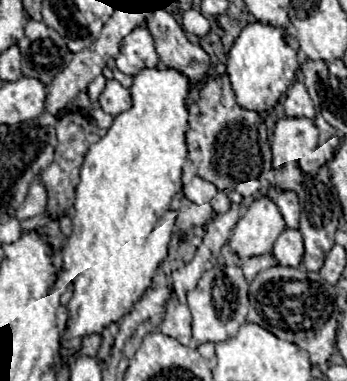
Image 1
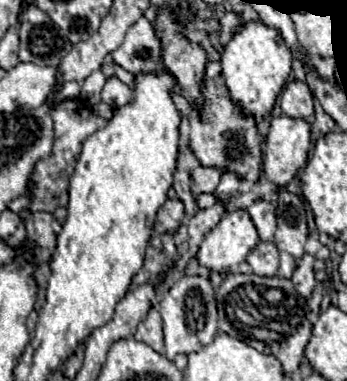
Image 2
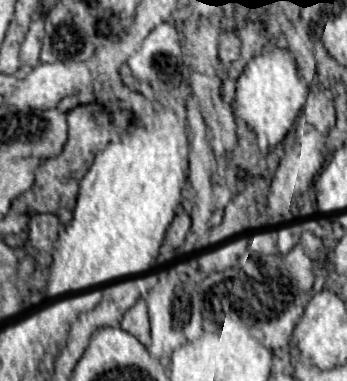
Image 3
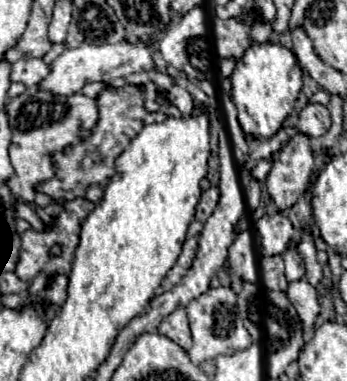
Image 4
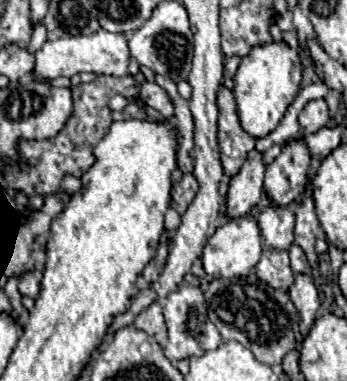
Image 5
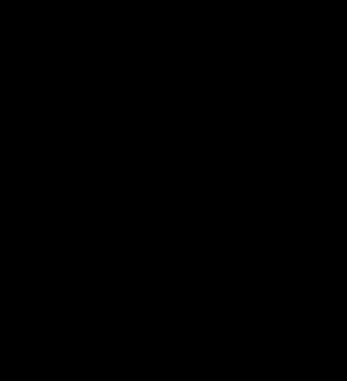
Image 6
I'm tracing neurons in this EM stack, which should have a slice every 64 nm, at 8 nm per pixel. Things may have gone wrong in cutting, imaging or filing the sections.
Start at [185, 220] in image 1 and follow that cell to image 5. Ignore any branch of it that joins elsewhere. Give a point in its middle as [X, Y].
[185, 191]

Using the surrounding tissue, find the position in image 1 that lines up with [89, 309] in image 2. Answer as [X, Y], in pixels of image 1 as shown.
[116, 303]

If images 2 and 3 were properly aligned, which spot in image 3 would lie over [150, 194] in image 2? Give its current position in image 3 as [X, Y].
[159, 211]

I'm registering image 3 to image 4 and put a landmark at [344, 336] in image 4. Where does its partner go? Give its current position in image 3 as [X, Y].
[335, 309]

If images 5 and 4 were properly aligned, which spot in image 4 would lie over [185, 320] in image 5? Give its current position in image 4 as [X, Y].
[212, 326]

